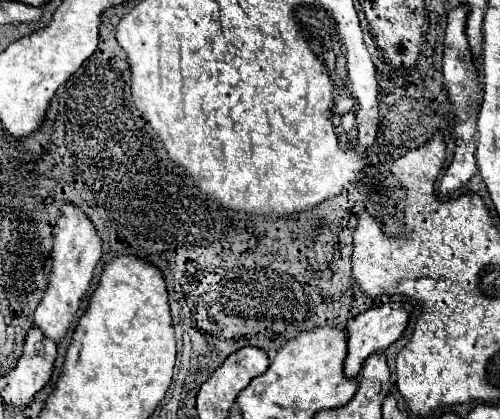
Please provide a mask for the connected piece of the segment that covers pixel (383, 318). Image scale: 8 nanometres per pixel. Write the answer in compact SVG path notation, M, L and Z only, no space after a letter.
M400 301L384 303L380 307L372 307L364 313L358 313L356 317L352 317L346 327L346 331L348 331L348 355L346 355L346 363L344 363L346 377L356 377L368 355L372 355L376 351L384 351L388 345L392 345L404 333L406 325L408 325L408 317L410 317L410 309L406 307L406 303L400 303Z

